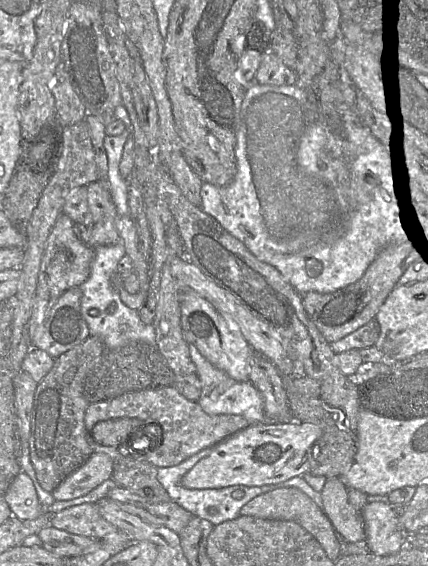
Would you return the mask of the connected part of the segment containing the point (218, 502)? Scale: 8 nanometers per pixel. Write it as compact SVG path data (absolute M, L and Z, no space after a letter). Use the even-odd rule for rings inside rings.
M205 448L198 453L187 458L180 464L172 467L162 467L157 470L157 479L166 490L171 500L189 511L193 517L199 517L208 520L213 526L222 522L233 520L239 517L241 508L254 497L273 490L276 487L296 487L308 495L319 508L322 509L322 499L319 492L314 491L302 478L302 476L293 477L285 482L274 485L262 486L229 486L216 489L187 489L181 484L182 477L201 459L211 453L211 448Z

